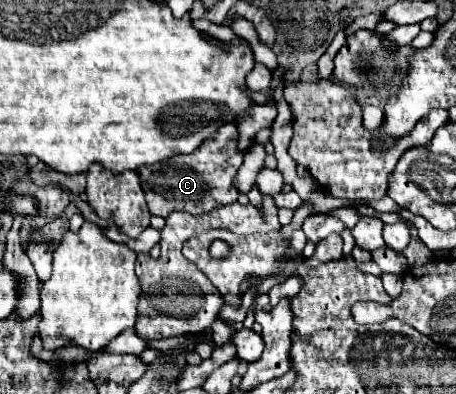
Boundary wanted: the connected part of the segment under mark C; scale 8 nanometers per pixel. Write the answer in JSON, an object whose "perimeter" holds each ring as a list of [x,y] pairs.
{"perimeter":[[[224,124],[218,134],[214,134],[214,138],[208,138],[198,150],[194,150],[192,154],[186,156],[174,156],[168,158],[166,162],[154,164],[154,166],[144,166],[140,168],[140,178],[142,178],[142,190],[146,194],[146,202],[152,214],[164,216],[168,218],[170,212],[174,210],[184,210],[190,212],[192,216],[200,216],[200,214],[208,214],[220,206],[228,206],[232,202],[238,200],[238,188],[234,186],[234,178],[238,174],[238,168],[242,166],[242,160],[246,156],[248,150],[238,150],[238,128],[234,124]]]}

